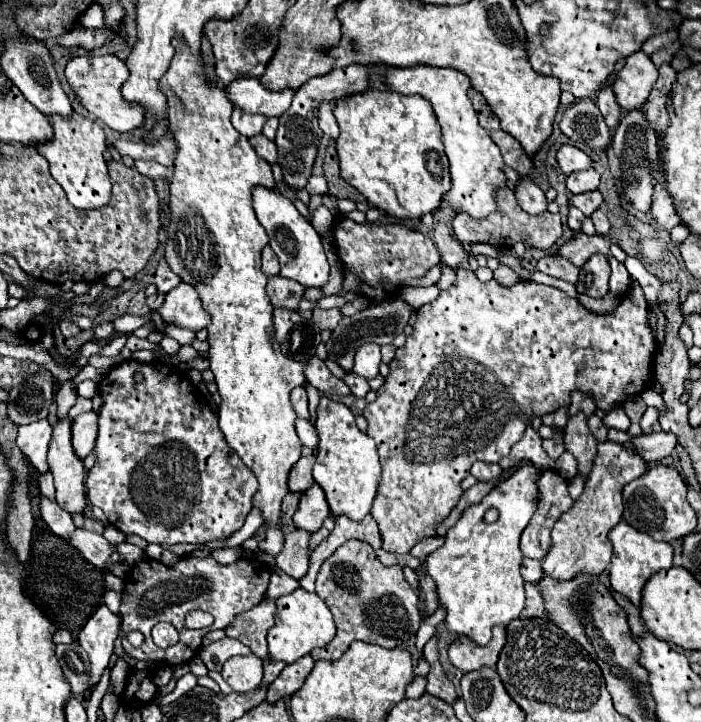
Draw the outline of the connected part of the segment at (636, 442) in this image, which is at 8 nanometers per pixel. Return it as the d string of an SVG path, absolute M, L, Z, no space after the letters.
M651 433L651 435L639 435L631 439L635 453L641 455L649 465L659 463L663 457L671 455L671 451L677 445L677 437L673 433Z

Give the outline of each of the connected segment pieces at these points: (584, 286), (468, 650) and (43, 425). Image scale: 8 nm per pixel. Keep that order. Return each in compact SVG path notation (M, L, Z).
M595 253L581 267L577 291L589 297L605 297L609 293L609 261L605 255Z
M505 625L493 629L493 637L485 647L475 647L471 639L457 637L449 645L449 659L463 673L477 671L481 667L495 667L503 643L505 643Z
M35 421L29 425L19 425L17 445L25 453L25 457L37 467L39 473L45 473L47 467L47 449L51 441L51 425L49 421Z

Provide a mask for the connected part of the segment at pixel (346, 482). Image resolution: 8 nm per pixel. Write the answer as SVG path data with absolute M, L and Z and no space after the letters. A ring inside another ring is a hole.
M325 395L321 397L317 407L315 429L319 433L319 447L313 467L313 479L325 491L333 515L347 515L349 519L361 521L371 511L373 499L379 489L381 463L377 455L377 445L369 435L357 429L355 415L347 405Z

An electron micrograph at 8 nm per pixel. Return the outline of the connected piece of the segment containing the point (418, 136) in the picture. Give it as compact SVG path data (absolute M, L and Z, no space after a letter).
M371 89L337 101L333 107L333 115L341 129L341 135L335 141L341 165L341 177L349 185L353 185L359 193L363 193L373 207L397 219L421 217L425 213L433 213L439 207L441 195L447 193L451 187L451 177L449 177L447 155L443 151L441 127L427 99L419 95L401 95L401 93Z

